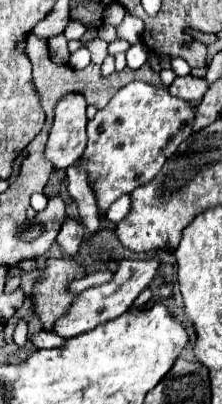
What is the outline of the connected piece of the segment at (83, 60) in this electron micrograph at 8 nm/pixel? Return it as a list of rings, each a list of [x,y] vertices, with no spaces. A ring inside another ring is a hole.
[[[80,47],[76,53],[70,55],[70,67],[84,69],[90,63],[90,51],[86,47]]]

